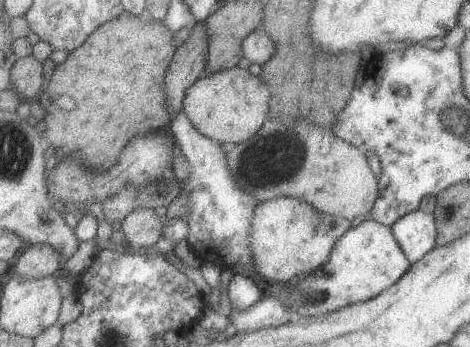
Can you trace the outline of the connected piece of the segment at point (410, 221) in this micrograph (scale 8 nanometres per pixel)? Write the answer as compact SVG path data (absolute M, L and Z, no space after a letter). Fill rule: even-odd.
M420 208L401 217L391 230L411 264L422 259L437 246L438 232L434 215Z

